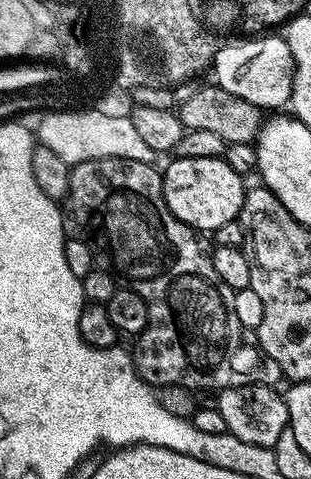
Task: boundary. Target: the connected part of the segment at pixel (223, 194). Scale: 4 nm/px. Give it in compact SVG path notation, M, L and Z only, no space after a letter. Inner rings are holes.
M174 157L169 167L164 167L161 183L167 208L183 224L192 226L198 232L214 232L227 224L238 220L247 189L242 175L236 174L219 158L179 158Z

